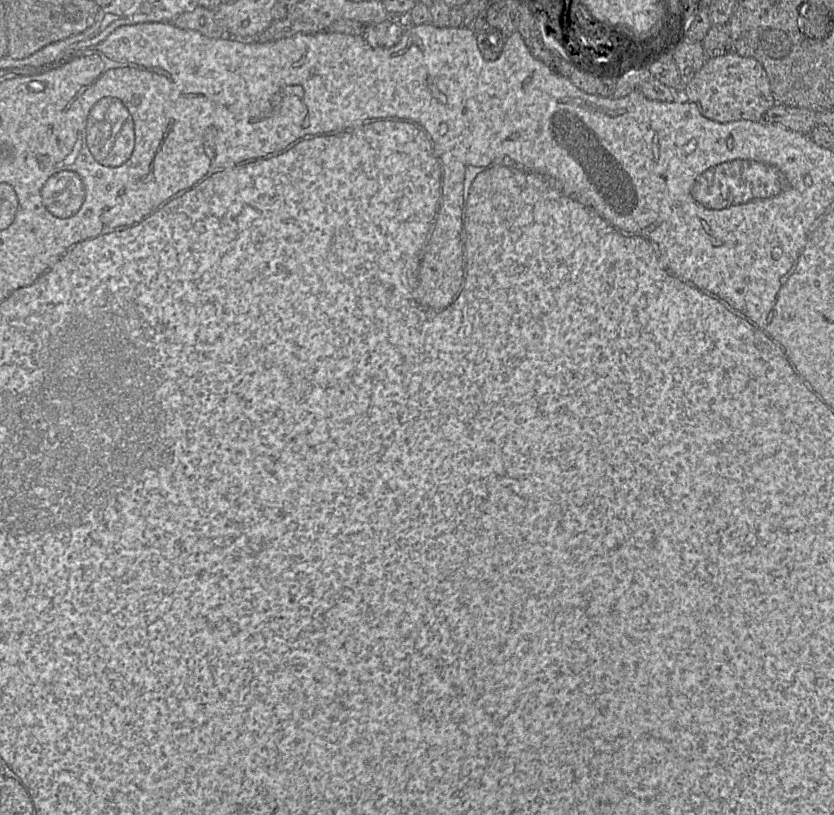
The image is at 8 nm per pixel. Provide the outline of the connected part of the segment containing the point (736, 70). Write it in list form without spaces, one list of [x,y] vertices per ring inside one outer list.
[[[735,51],[708,57],[702,68],[684,86],[681,98],[696,104],[703,116],[719,123],[738,120],[761,121],[776,102],[762,64]]]

